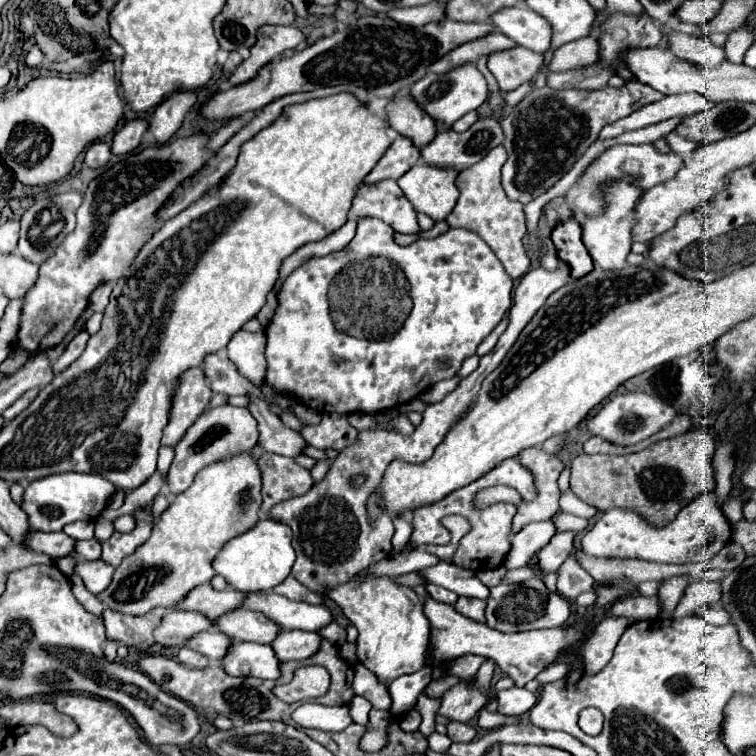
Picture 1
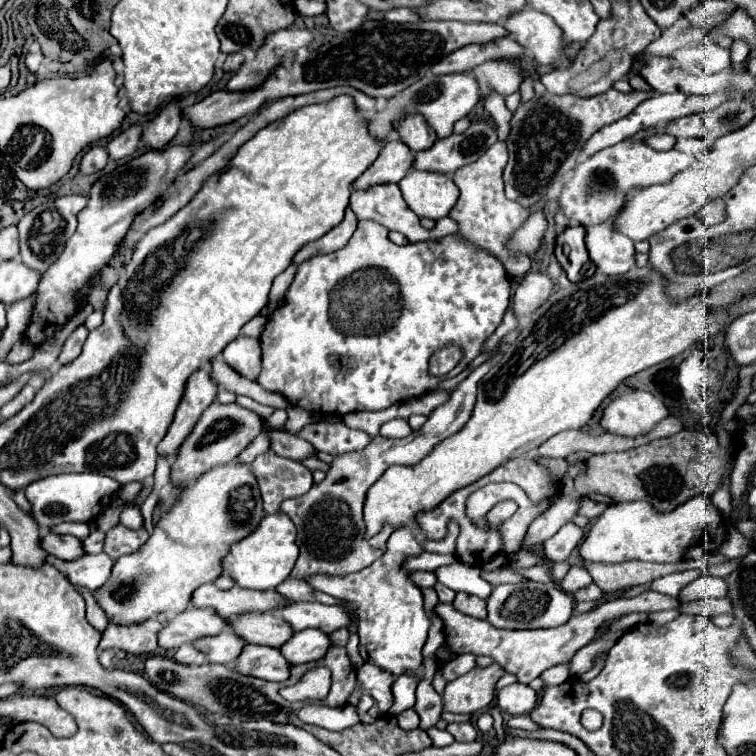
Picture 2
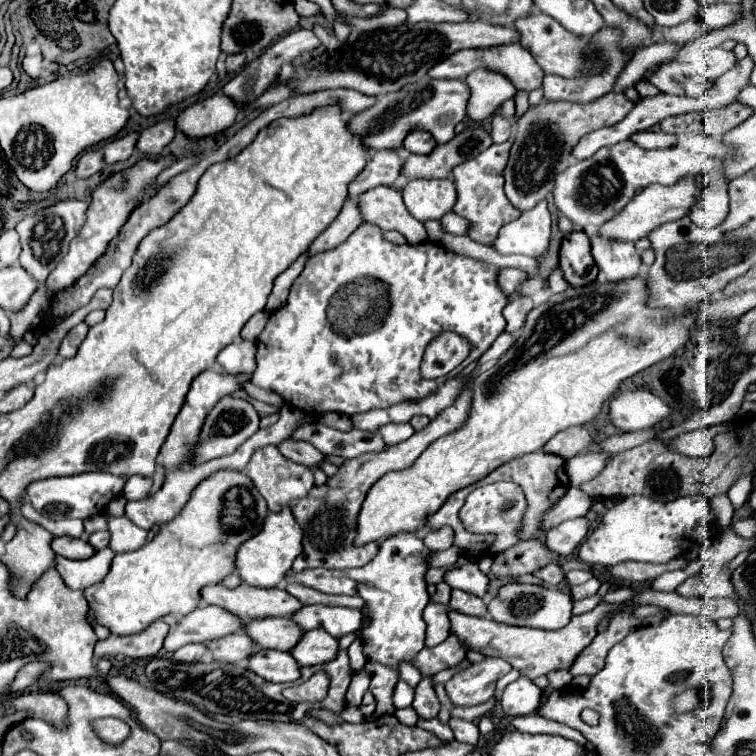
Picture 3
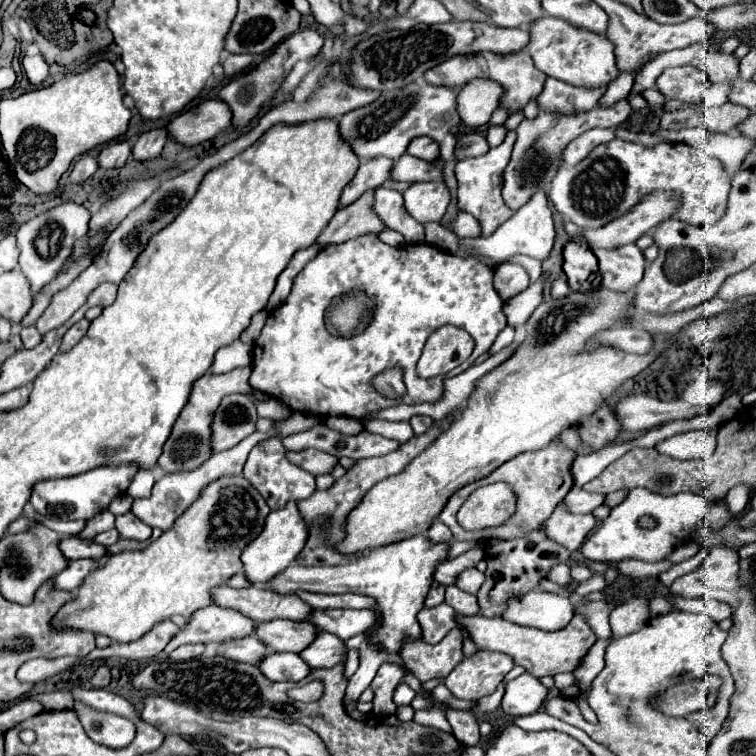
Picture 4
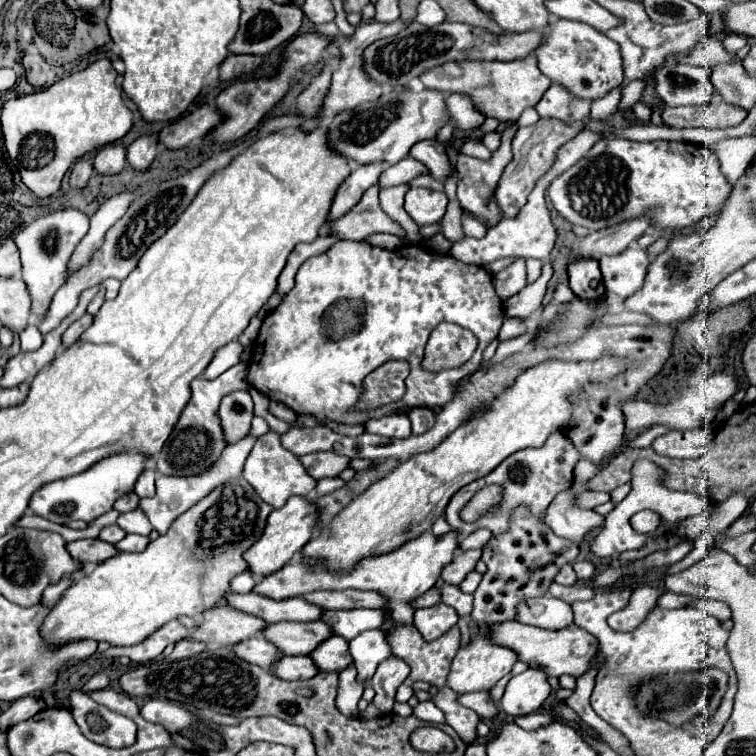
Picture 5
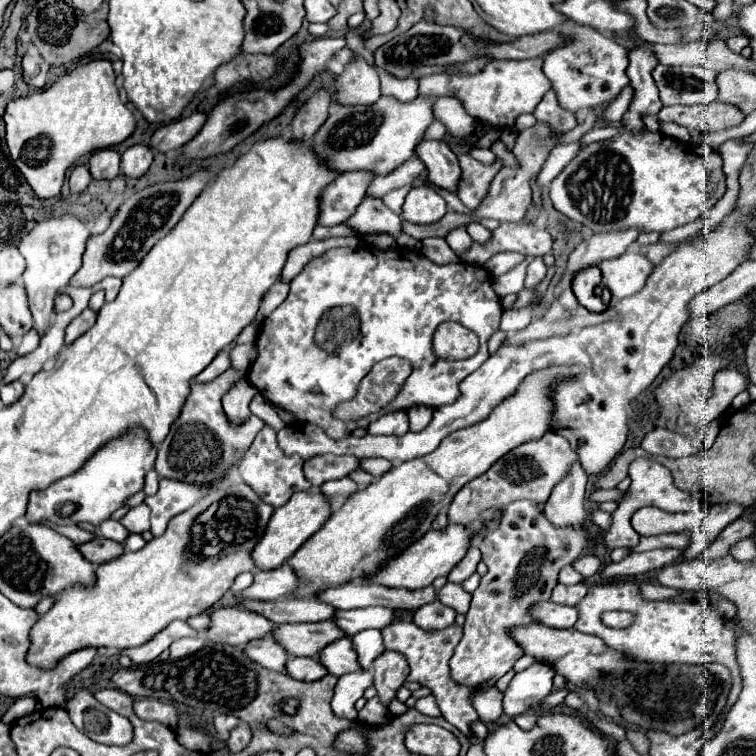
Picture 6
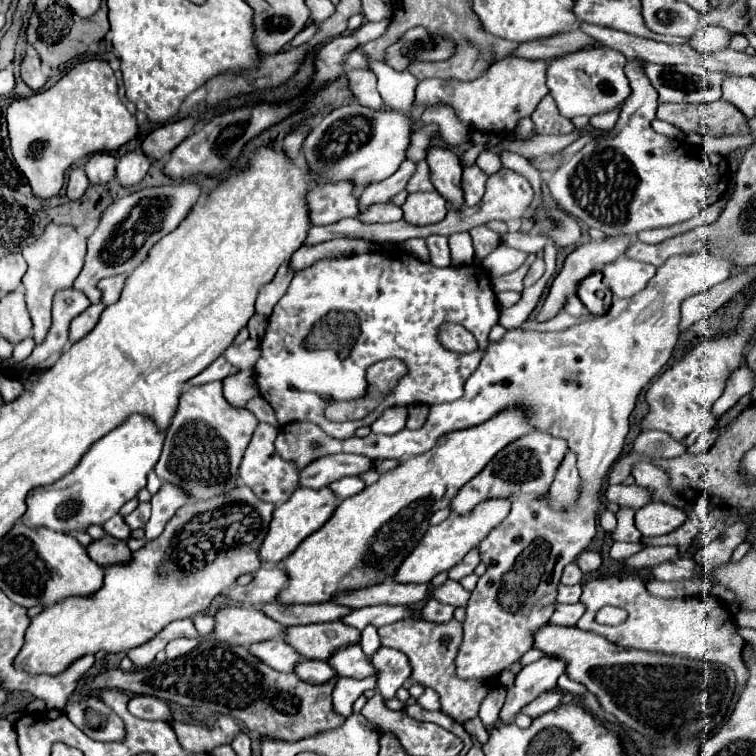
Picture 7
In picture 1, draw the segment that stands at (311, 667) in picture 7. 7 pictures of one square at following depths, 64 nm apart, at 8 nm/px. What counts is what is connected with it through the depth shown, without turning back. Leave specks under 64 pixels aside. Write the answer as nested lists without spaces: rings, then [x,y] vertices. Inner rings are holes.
[[[232,644],[228,648],[228,656],[224,656],[222,666],[230,676],[252,676],[252,678],[268,678],[276,680],[280,676],[278,670],[280,660],[274,656],[274,650],[266,644]]]

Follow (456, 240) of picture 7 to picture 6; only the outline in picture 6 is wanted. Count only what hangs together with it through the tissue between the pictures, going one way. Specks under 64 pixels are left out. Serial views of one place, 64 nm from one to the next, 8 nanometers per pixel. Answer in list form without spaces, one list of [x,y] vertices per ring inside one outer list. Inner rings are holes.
[[[452,228],[452,232],[448,232],[448,236],[446,236],[446,242],[458,254],[462,250],[468,250],[468,246],[470,246],[472,240],[470,240],[466,228]]]

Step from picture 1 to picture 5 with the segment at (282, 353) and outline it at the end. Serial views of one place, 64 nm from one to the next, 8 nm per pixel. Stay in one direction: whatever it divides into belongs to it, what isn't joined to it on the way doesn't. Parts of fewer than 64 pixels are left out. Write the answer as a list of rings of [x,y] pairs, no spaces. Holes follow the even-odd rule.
[[[342,240],[324,254],[308,258],[308,262],[300,266],[296,274],[294,288],[282,298],[280,306],[264,318],[248,362],[248,384],[266,394],[270,400],[286,404],[296,414],[316,416],[320,422],[334,420],[344,424],[364,424],[370,418],[394,414],[402,406],[444,406],[454,396],[454,384],[482,364],[482,352],[498,336],[502,324],[502,300],[492,288],[492,276],[482,266],[464,264],[448,254],[434,254],[428,248],[416,244],[400,246],[398,250],[386,250],[368,244],[366,240]],[[440,322],[456,322],[458,326],[468,328],[478,338],[478,348],[474,356],[462,366],[430,374],[420,368],[420,360],[424,356],[428,336]],[[390,360],[404,360],[410,364],[410,374],[406,378],[408,390],[404,398],[374,410],[356,410],[356,402],[364,392],[364,378]]]

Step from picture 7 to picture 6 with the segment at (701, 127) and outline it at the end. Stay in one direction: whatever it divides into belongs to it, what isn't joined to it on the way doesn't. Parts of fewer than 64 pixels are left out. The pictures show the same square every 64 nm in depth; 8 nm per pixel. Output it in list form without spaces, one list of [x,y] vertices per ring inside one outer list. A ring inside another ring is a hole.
[[[710,102],[706,106],[664,106],[658,112],[658,118],[710,134],[716,130],[738,126],[744,120],[744,112],[740,112],[740,108],[732,104]]]

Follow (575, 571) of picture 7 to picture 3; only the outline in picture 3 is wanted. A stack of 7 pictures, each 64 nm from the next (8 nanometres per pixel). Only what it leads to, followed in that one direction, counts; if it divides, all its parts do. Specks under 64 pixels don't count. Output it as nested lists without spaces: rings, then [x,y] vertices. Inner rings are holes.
[[[548,564],[548,566],[540,568],[540,570],[536,570],[534,578],[540,578],[542,582],[556,586],[556,584],[560,584],[564,580],[564,574],[562,574],[562,570],[560,570],[558,564]]]

